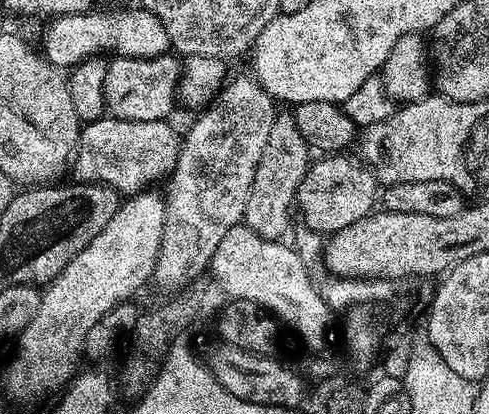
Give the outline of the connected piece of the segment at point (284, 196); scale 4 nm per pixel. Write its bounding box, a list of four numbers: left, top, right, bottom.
[244,113,311,242]

